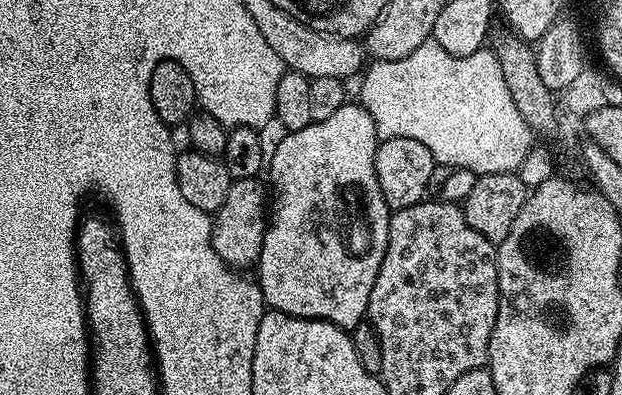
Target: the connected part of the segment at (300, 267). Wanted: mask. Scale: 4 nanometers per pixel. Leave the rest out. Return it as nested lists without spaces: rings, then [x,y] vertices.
[[[347,104],[328,116],[328,120],[312,121],[304,128],[289,131],[277,145],[268,167],[272,209],[256,263],[256,281],[269,309],[297,318],[331,322],[347,332],[367,317],[372,284],[376,284],[376,272],[380,272],[388,248],[392,213],[380,192],[380,180],[376,180],[374,161],[379,141],[376,124],[366,109],[360,104]]]

